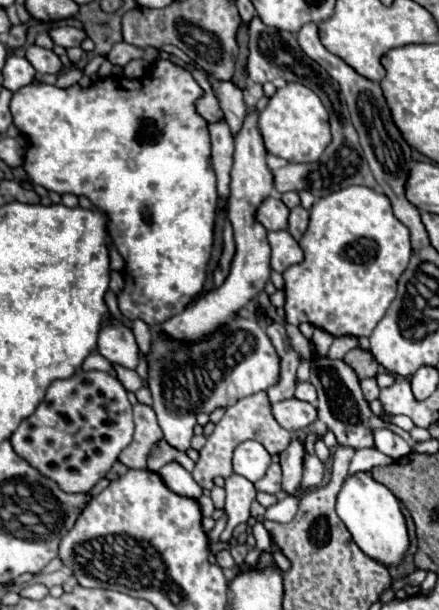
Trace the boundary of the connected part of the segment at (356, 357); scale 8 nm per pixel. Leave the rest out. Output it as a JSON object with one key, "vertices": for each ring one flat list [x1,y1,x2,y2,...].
{"vertices":[[360,346,350,350,344,360,358,372,360,378,366,378,366,376,376,376,376,368,378,368,378,362,374,362,374,356,370,354,370,350,362,350]]}

